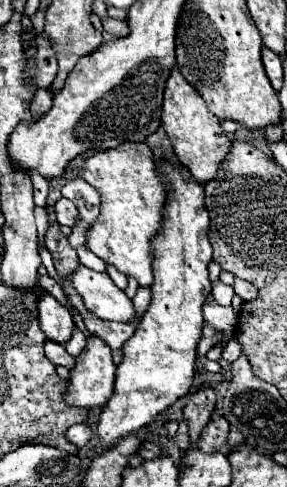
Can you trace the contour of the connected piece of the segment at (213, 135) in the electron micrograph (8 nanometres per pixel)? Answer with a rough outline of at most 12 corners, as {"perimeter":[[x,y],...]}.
{"perimeter":[[173,66],[163,128],[201,184],[231,148],[221,120]]}

